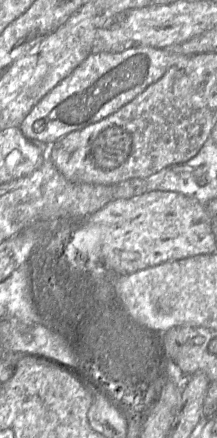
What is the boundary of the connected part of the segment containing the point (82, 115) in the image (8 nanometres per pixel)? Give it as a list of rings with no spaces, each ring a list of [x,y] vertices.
[[[149,46],[131,47],[121,52],[92,52],[31,109],[19,128],[30,140],[54,144],[69,133],[117,112],[183,58],[186,56],[172,50]]]

